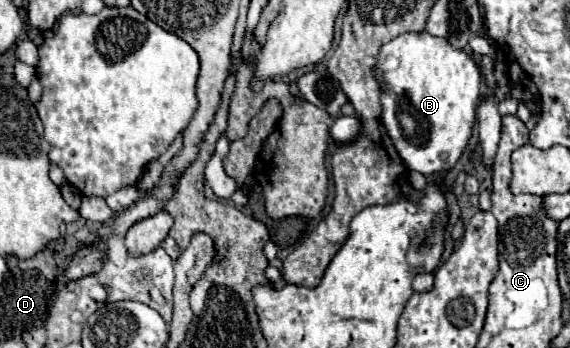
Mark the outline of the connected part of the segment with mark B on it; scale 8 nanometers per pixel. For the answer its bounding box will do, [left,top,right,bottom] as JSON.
[378,32,480,176]

